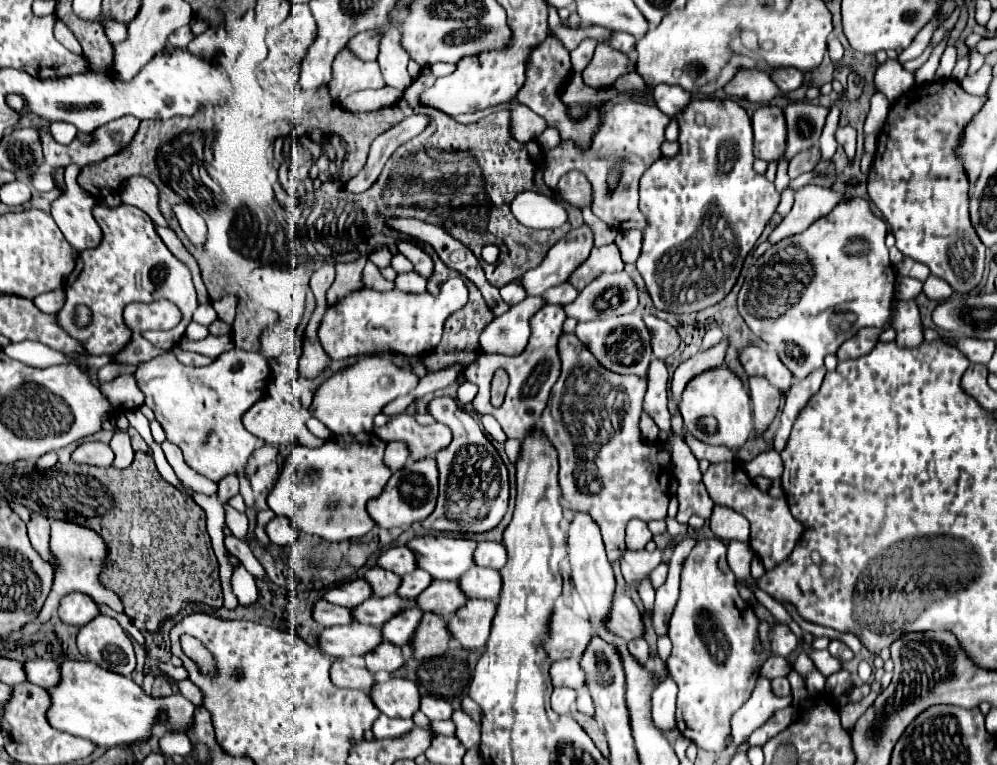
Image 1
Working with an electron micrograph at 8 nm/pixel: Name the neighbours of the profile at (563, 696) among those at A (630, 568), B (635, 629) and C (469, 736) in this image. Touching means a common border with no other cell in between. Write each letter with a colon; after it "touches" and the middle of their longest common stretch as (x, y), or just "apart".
A: apart
B: apart
C: apart

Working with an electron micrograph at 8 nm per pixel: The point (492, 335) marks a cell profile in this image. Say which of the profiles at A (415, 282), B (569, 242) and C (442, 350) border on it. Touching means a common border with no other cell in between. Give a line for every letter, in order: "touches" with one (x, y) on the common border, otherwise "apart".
A: apart
B: touches (535, 295)
C: touches (480, 336)

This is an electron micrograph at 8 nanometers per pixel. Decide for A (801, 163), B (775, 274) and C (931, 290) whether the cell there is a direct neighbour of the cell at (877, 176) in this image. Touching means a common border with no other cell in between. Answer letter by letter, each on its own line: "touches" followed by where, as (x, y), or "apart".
A: apart
B: touches (886, 222)
C: touches (944, 281)

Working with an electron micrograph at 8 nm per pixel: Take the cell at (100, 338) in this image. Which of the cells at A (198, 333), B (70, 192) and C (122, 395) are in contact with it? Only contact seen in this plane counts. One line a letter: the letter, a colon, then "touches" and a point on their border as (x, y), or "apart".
A: touches (186, 328)
B: touches (98, 227)
C: apart

